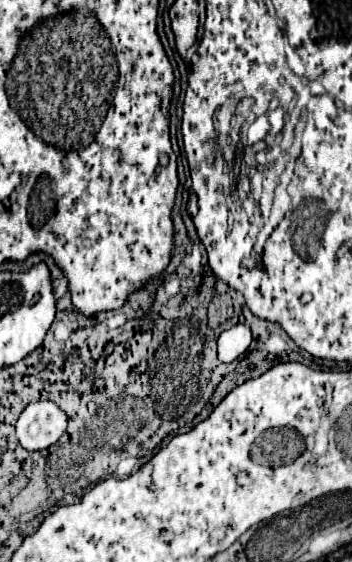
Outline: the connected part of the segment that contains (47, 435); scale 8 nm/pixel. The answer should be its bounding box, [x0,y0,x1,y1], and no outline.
[16,401,66,451]

